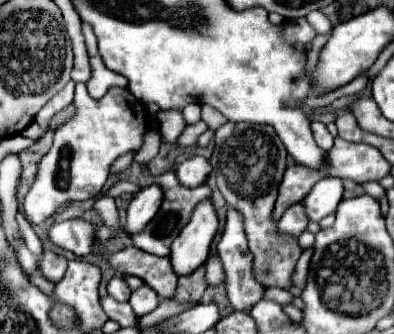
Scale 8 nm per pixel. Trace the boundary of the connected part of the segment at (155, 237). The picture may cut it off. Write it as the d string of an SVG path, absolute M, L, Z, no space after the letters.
M165 172L161 176L155 176L155 184L159 184L165 192L165 200L157 212L157 216L149 222L149 226L145 226L145 230L141 230L141 234L133 234L133 244L149 254L155 254L155 256L169 256L169 250L171 250L171 242L175 240L175 234L181 232L181 228L189 222L189 216L193 212L193 208L201 202L201 200L209 200L211 198L211 188L207 184L201 184L197 188L183 188L177 178L173 176L173 172Z

